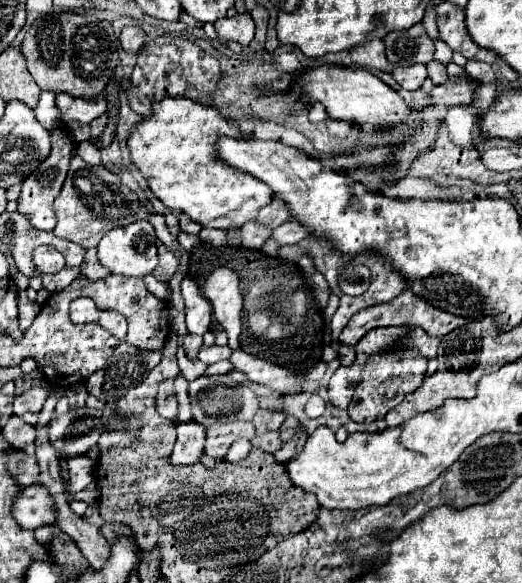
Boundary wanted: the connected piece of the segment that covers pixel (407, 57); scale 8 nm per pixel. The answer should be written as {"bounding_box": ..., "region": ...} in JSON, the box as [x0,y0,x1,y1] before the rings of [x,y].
{"bounding_box":[385,23,435,67],"region":[[[417,23],[405,31],[389,33],[385,39],[385,53],[391,65],[409,67],[415,63],[433,61],[435,45],[431,37],[425,33],[423,23]]]}

